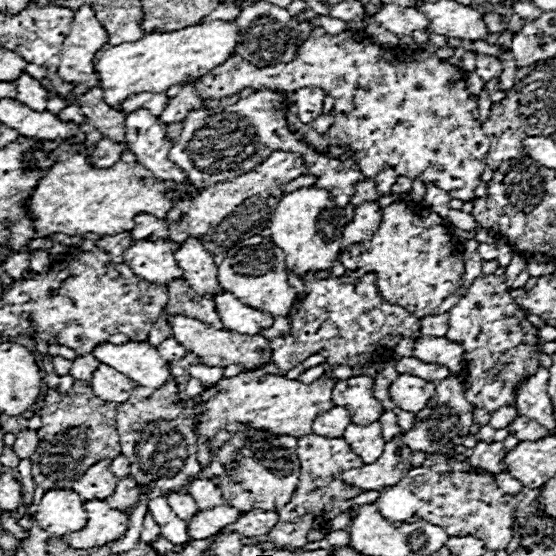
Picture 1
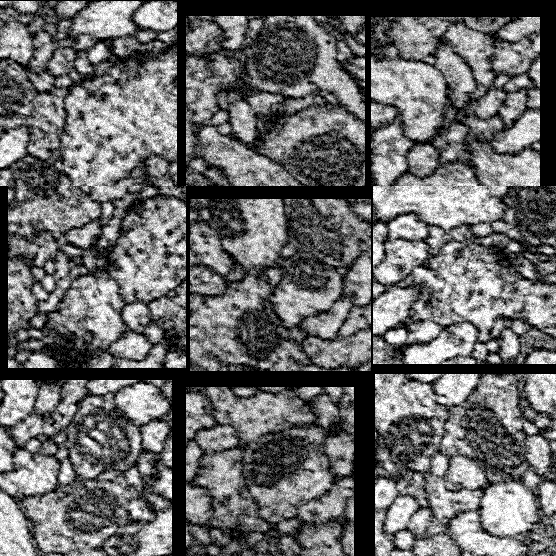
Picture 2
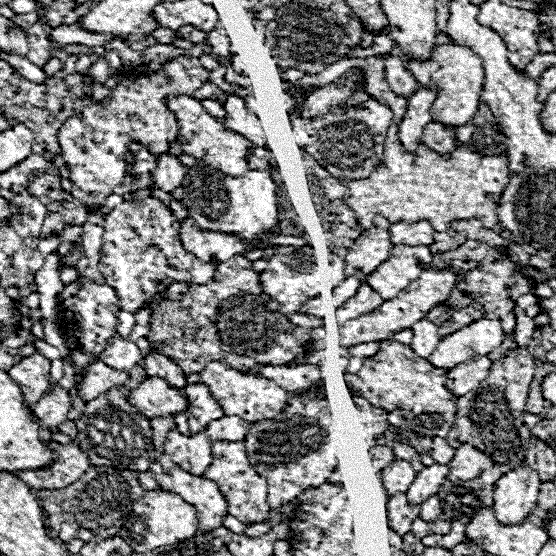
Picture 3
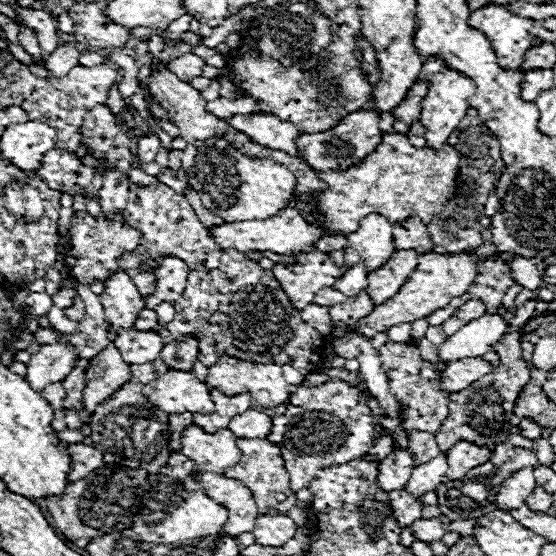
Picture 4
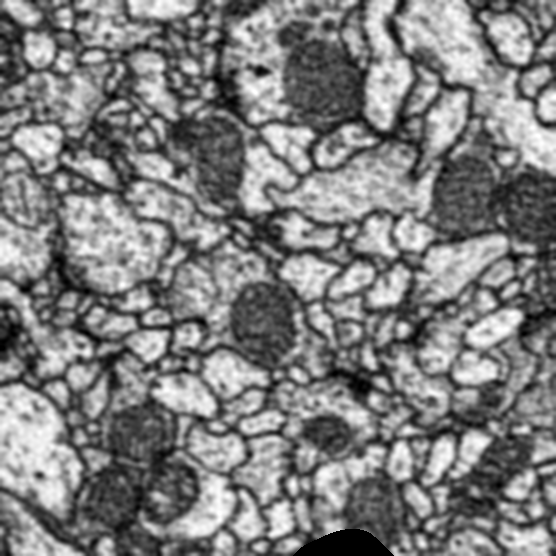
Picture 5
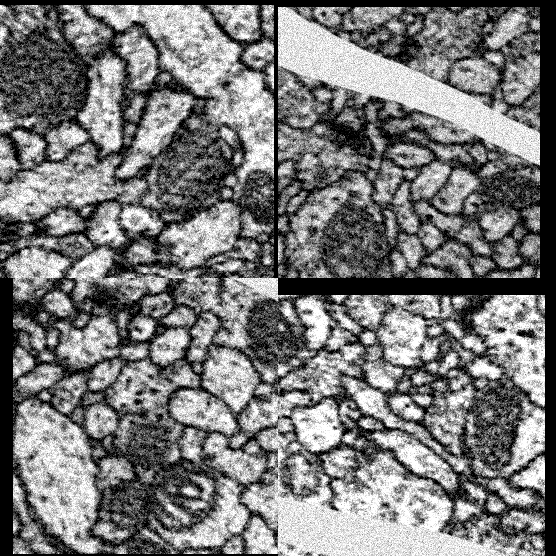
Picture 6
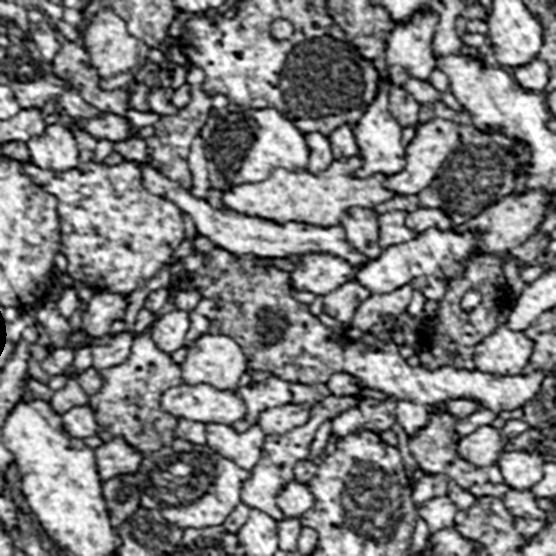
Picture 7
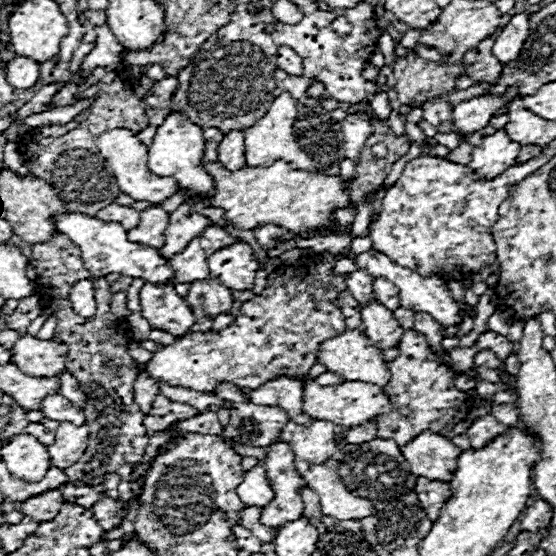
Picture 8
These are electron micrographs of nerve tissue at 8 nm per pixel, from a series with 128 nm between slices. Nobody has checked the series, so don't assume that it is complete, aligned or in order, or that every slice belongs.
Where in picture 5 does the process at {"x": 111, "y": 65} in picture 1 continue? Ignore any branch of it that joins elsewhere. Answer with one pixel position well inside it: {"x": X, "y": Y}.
{"x": 448, "y": 118}

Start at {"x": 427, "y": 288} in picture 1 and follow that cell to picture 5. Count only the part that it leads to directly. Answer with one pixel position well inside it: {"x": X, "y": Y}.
{"x": 202, "y": 233}

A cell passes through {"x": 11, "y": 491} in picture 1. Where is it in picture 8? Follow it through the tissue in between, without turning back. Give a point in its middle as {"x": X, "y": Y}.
{"x": 42, "y": 508}

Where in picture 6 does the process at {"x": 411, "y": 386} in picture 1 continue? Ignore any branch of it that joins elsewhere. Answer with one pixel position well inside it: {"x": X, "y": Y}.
{"x": 200, "y": 409}

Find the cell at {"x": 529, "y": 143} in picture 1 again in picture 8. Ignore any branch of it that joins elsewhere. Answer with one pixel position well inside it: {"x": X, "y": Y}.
{"x": 496, "y": 154}

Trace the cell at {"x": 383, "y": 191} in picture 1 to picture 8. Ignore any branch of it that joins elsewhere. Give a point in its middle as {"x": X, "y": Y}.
{"x": 471, "y": 116}

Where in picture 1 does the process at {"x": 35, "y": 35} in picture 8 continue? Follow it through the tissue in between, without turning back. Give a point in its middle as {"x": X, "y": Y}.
{"x": 86, "y": 36}

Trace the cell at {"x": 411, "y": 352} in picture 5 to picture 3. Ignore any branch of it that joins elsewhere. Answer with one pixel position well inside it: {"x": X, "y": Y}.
{"x": 394, "y": 380}

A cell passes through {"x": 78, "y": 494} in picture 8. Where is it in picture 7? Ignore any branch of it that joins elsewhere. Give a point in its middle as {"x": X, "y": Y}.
{"x": 464, "y": 500}

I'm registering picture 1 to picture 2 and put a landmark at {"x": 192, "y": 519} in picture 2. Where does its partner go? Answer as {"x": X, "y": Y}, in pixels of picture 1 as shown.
{"x": 346, "y": 503}

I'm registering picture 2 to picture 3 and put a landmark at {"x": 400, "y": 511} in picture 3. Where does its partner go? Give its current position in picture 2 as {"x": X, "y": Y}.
{"x": 392, "y": 518}

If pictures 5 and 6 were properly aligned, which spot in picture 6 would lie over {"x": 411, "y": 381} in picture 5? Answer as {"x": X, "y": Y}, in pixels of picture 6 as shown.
{"x": 390, "y": 124}

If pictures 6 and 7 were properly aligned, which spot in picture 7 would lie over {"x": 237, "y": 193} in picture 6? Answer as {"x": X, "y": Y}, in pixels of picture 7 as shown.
{"x": 515, "y": 202}

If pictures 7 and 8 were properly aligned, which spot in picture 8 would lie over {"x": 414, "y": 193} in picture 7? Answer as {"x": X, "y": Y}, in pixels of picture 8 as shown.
{"x": 141, "y": 193}

